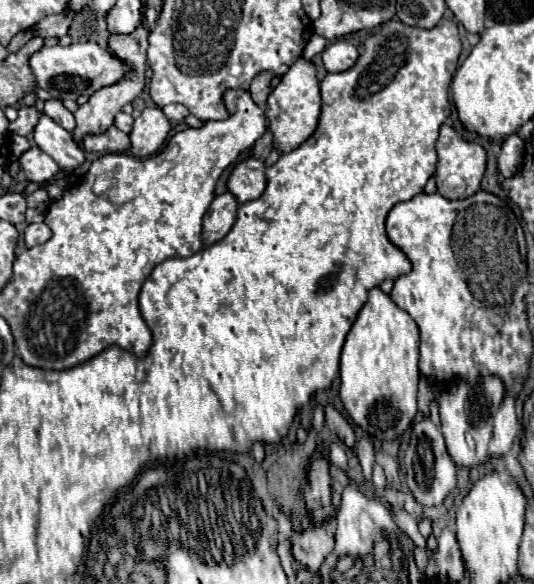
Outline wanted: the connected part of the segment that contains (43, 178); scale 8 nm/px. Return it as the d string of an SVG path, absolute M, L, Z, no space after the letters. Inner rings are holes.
M32 146L28 152L22 154L20 166L22 166L26 178L32 182L38 182L38 184L52 180L60 170L58 164L48 154L44 154L38 146Z

